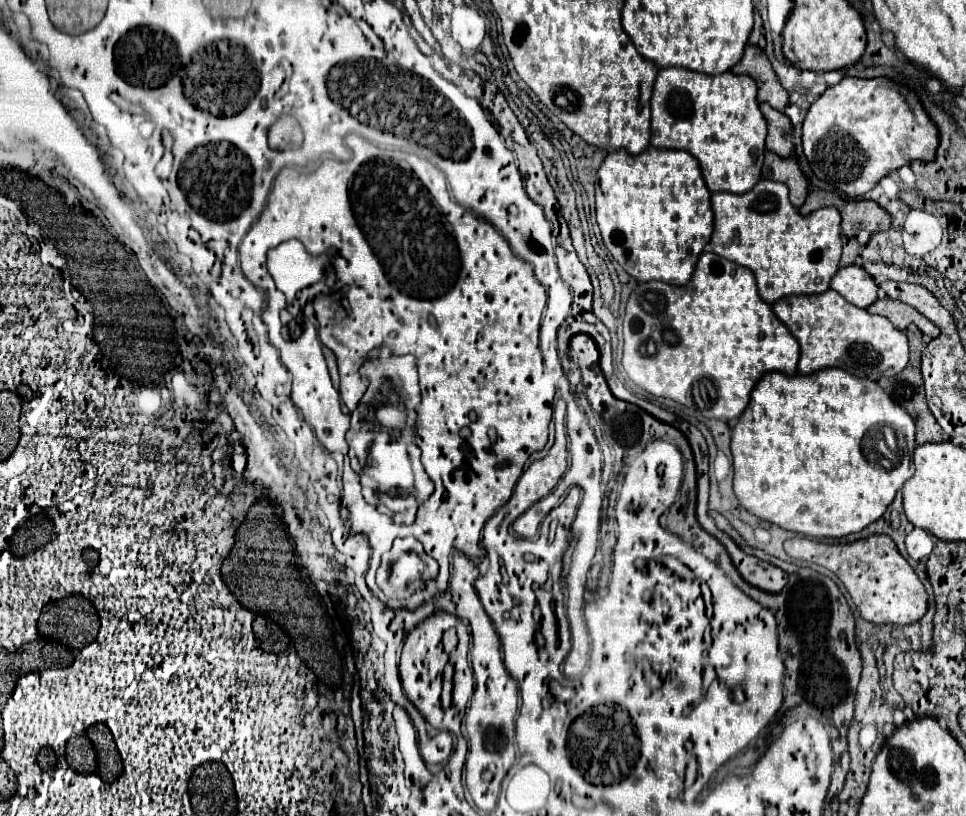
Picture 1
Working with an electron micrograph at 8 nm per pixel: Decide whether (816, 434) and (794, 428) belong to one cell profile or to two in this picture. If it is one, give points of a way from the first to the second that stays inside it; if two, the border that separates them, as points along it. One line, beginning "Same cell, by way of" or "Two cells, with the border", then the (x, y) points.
Same cell, by way of (807, 437)

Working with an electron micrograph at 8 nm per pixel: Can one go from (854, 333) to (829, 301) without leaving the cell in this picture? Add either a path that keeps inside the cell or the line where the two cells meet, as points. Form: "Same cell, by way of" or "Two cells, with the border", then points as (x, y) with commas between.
Same cell, by way of (840, 316)

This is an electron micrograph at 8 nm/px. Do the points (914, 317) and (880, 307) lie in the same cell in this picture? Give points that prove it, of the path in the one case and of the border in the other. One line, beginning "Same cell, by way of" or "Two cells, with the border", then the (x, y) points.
Same cell, by way of (897, 309)

